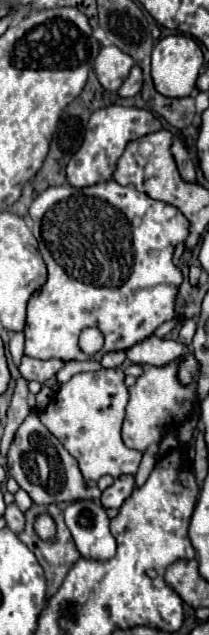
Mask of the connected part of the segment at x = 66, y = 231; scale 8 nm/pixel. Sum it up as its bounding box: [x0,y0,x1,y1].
[24,180,188,362]

